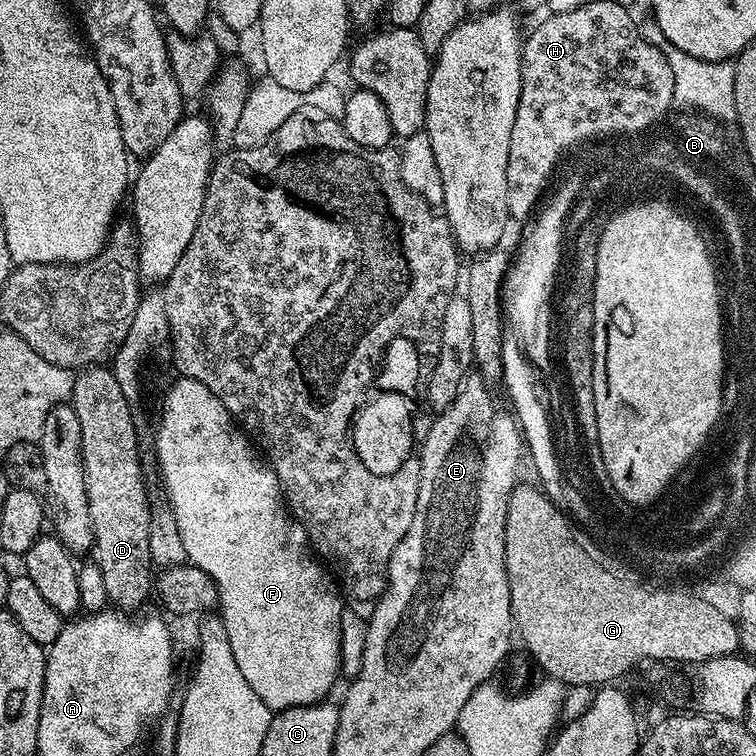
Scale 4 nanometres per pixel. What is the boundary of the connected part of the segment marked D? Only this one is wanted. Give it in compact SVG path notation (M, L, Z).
M89 366L75 373L71 406L78 414L82 426L82 462L86 478L86 498L90 502L92 523L92 550L94 563L105 579L109 601L125 614L135 613L154 592L152 572L152 508L148 505L148 490L144 486L143 468L140 466L140 440L136 437L136 424L132 421L133 405L129 404L121 387L108 366Z

